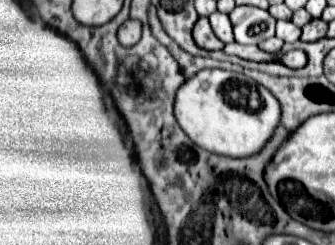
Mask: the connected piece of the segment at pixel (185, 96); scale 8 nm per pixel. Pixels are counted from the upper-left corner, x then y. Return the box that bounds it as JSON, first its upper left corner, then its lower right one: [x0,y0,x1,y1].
[174,70,280,158]

